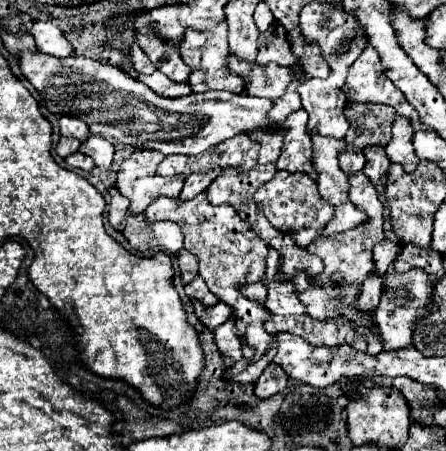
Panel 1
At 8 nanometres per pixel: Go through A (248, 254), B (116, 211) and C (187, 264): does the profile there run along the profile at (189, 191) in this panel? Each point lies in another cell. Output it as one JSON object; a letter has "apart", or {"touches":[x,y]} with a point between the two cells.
{"A":{"touches":[193,197]},"B":"apart","C":"apart"}

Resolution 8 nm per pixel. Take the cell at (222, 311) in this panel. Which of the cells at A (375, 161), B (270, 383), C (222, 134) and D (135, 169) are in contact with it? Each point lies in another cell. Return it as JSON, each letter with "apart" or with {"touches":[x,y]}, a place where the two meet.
{"A":"apart","B":"apart","C":"apart","D":"apart"}

